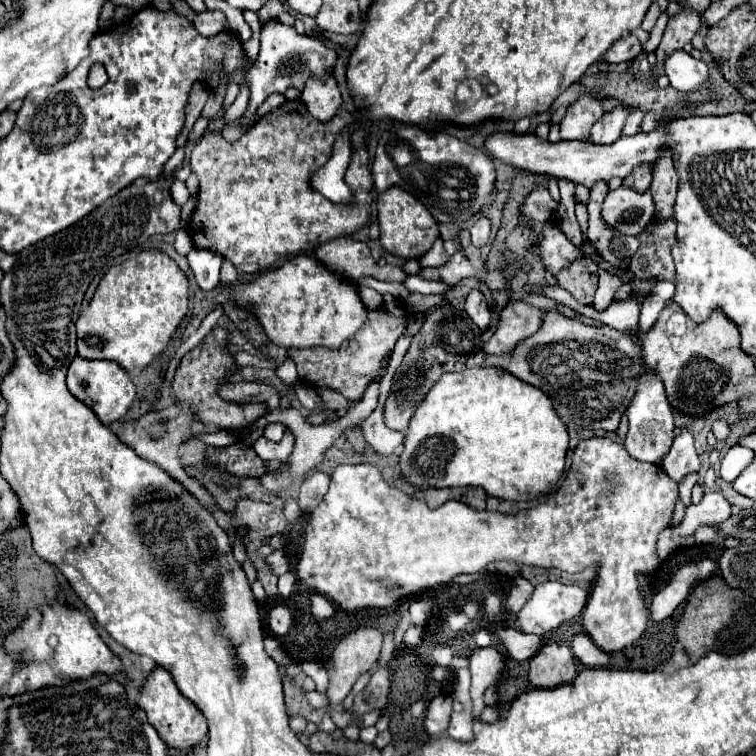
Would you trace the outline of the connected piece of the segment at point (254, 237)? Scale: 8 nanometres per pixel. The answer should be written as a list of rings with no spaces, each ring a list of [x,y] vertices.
[[[294,99],[268,111],[264,117],[260,117],[260,121],[254,127],[248,129],[246,135],[242,135],[234,143],[226,141],[220,133],[206,133],[194,145],[190,159],[190,167],[200,179],[200,189],[196,197],[198,203],[192,215],[192,225],[188,223],[188,233],[192,229],[194,247],[220,253],[222,257],[232,261],[232,265],[240,273],[258,273],[268,269],[288,253],[312,251],[320,243],[358,231],[370,217],[372,201],[372,195],[368,191],[368,187],[372,187],[372,177],[368,169],[370,157],[366,151],[364,131],[354,131],[354,155],[346,171],[346,183],[354,189],[356,201],[348,205],[336,205],[310,187],[310,175],[330,159],[336,137],[354,121],[354,117],[346,109],[340,107],[338,113],[342,115],[338,115],[330,123],[318,123],[318,119],[314,119],[306,111],[306,105],[300,103],[300,99]]]

